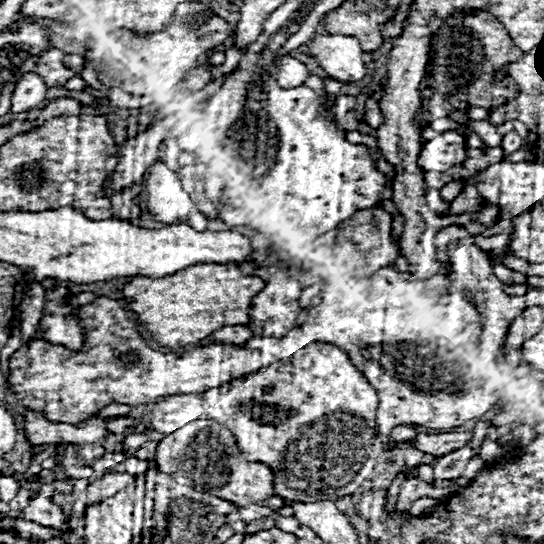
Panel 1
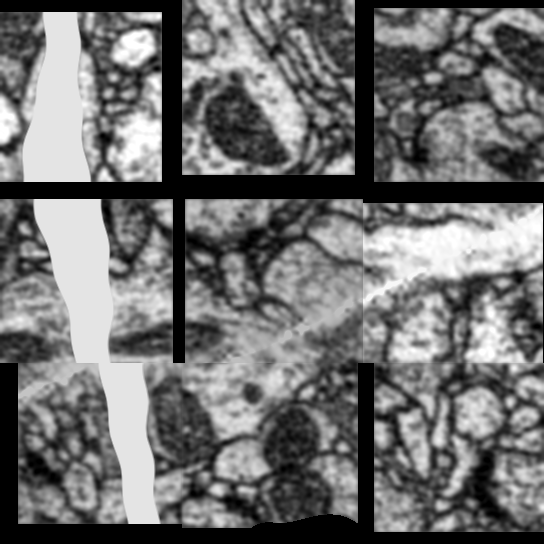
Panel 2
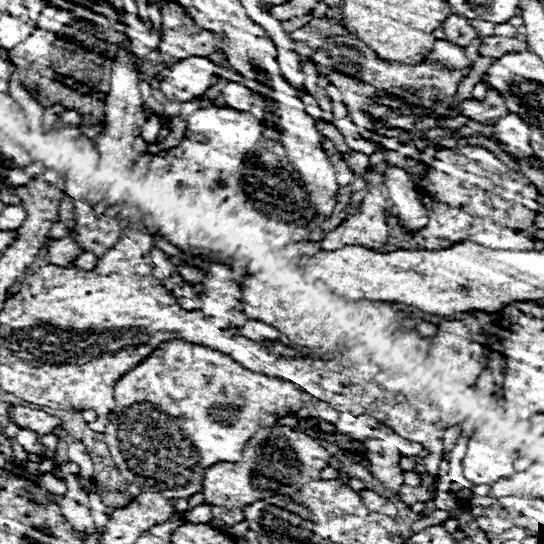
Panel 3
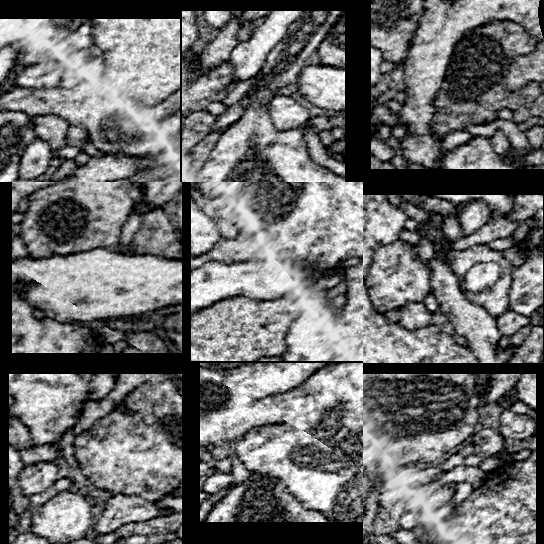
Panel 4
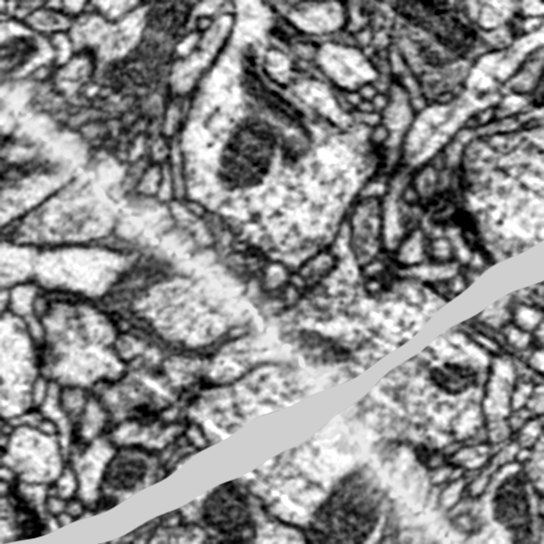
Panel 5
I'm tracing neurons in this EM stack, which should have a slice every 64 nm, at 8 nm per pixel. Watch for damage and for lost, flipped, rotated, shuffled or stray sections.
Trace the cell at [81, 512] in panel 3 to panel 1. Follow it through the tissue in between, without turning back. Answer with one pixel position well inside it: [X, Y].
[410, 491]

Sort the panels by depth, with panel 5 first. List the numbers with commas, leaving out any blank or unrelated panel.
5, 2, 3, 1, 4

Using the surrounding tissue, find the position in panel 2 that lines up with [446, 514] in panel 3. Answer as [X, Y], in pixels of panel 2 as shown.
[471, 492]

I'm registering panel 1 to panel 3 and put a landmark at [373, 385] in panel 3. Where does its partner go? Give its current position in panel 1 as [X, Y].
[117, 374]

